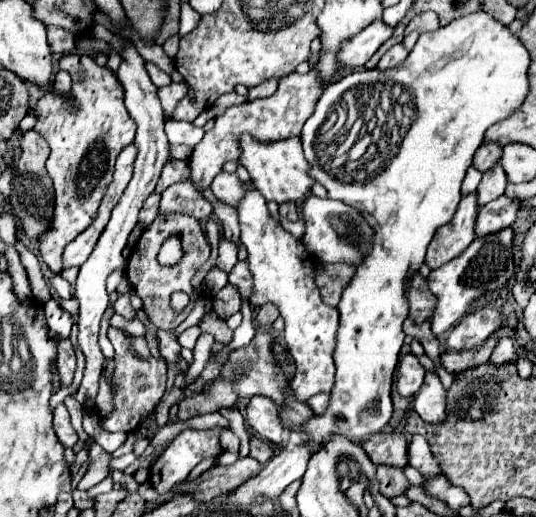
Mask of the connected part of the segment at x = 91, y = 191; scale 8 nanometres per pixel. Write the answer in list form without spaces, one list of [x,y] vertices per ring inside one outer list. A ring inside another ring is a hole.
[[[67,54],[67,56],[61,56],[59,68],[67,70],[73,78],[71,94],[69,96],[45,94],[43,98],[39,98],[39,102],[35,104],[35,110],[39,112],[39,120],[33,128],[47,140],[51,148],[51,154],[47,158],[47,170],[55,184],[55,216],[53,216],[51,230],[41,240],[41,258],[55,274],[61,272],[63,248],[71,240],[75,240],[87,226],[91,226],[91,220],[95,220],[95,212],[99,210],[101,198],[113,180],[117,154],[135,138],[135,120],[131,120],[123,104],[123,86],[107,66],[99,66],[95,58],[85,54]]]

